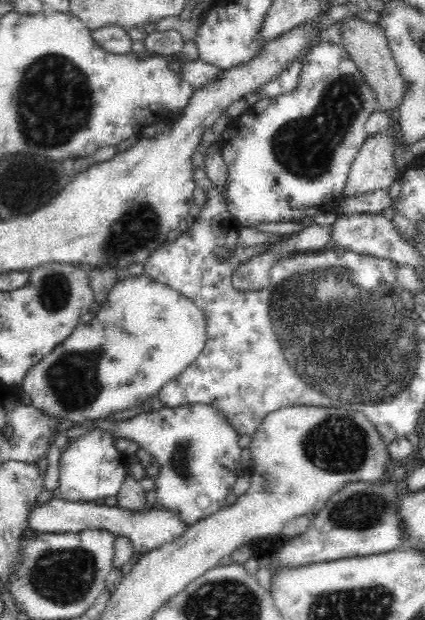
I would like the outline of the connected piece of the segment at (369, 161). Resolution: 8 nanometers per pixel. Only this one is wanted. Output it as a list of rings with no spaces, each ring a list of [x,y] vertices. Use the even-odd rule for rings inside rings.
[[[374,135],[366,139],[351,164],[342,202],[350,197],[389,188],[400,177],[395,169],[395,135]]]

